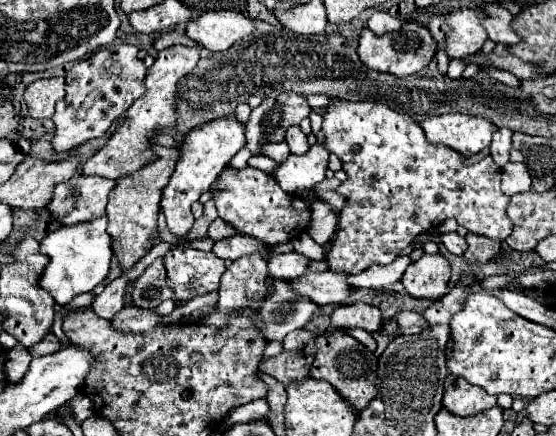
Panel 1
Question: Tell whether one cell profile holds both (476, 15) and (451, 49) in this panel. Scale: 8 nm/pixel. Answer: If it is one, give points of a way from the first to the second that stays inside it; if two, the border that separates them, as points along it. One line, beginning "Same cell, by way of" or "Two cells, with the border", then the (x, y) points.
Same cell, by way of (460, 33)

